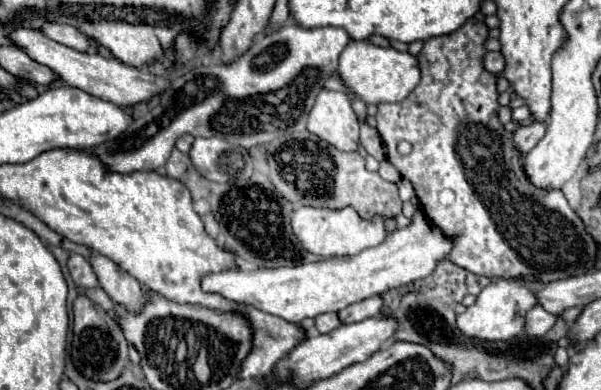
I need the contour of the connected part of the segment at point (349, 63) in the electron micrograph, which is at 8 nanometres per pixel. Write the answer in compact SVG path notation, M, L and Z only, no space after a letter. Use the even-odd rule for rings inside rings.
M351 41L341 53L337 71L351 91L355 91L365 103L373 105L403 101L421 81L421 69L415 55L393 47L379 47L371 41Z

